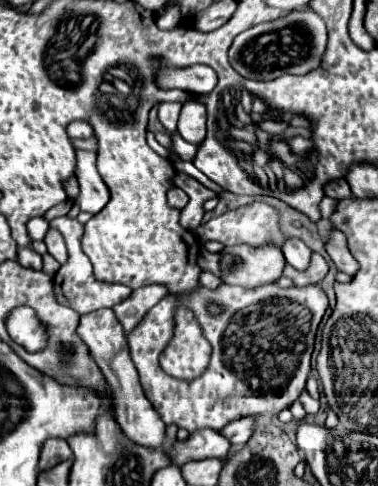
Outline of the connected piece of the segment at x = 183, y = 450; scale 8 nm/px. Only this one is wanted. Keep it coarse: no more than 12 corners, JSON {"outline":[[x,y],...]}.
{"outline":[[200,429],[168,453],[176,465],[204,457],[226,459],[230,441]]}

